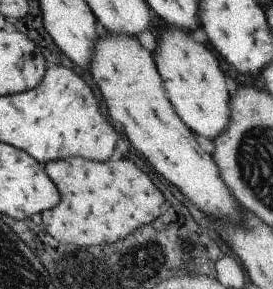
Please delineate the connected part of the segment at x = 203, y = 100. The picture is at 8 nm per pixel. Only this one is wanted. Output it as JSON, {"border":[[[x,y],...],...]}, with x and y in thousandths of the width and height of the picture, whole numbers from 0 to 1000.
{"border":[[[593,100],[557,176],[560,208],[608,336],[645,398],[696,453],[780,488],[791,467],[810,464],[806,453],[828,439],[835,419],[835,308],[813,260],[821,249],[806,242],[791,197],[740,149],[725,149],[729,121],[703,121],[689,104]]]}

